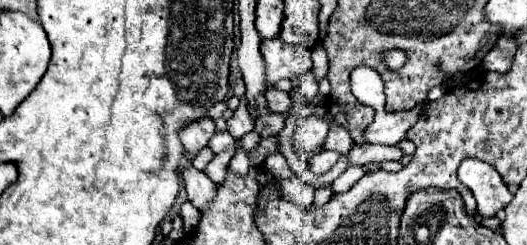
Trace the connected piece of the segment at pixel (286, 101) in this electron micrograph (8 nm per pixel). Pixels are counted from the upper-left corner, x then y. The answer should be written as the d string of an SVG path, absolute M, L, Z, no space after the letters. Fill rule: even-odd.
M267 88L265 98L267 98L267 102L269 102L269 110L271 110L271 112L283 114L283 112L287 112L287 110L291 108L291 96L289 96L287 92L277 90L277 88Z

